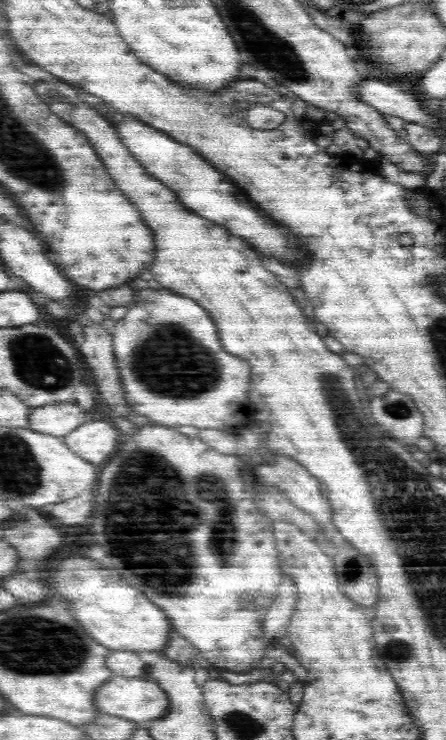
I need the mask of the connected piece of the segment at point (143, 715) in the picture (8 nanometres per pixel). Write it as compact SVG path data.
M114 677L95 690L95 704L98 712L126 720L142 723L166 716L171 712L171 700L156 681L145 677Z

